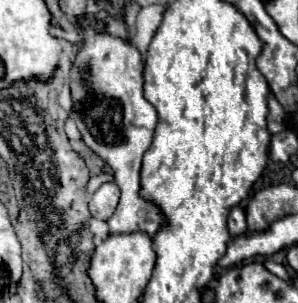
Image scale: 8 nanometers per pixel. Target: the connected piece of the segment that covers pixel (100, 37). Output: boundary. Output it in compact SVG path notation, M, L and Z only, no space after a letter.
M88 26L84 36L86 44L76 50L70 70L74 100L72 120L82 132L86 146L114 170L116 184L122 190L120 204L108 220L108 226L112 234L142 230L154 236L164 226L164 212L160 212L160 206L140 196L140 164L152 142L158 114L142 94L142 54L128 42L104 32L102 26Z

